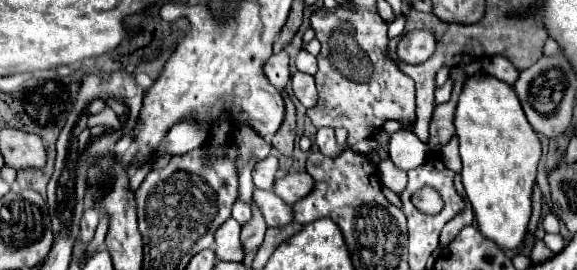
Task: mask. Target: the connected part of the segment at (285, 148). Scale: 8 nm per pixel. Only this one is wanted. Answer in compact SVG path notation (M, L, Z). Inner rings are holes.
M283 93L285 97L285 121L281 125L281 129L273 135L273 147L285 155L285 157L291 157L293 155L293 145L295 145L295 133L297 133L297 125L295 125L295 105L291 103L291 99Z

